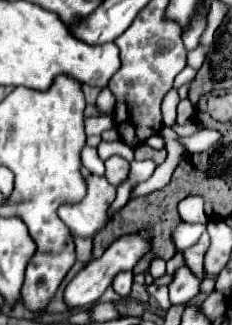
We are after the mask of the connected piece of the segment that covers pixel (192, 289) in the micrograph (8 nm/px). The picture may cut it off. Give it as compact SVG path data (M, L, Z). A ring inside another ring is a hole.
M183 264L173 272L173 280L169 284L171 304L185 304L199 294L199 278Z

